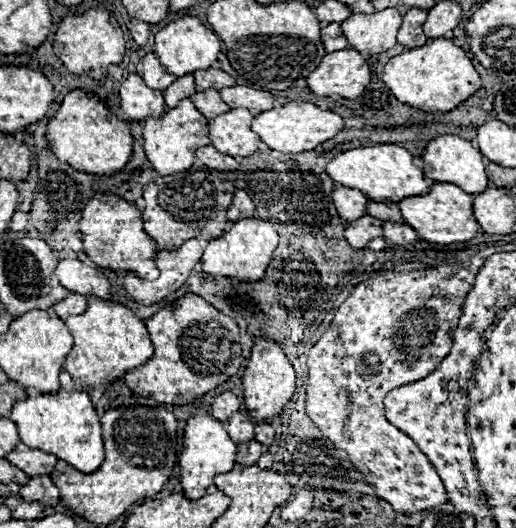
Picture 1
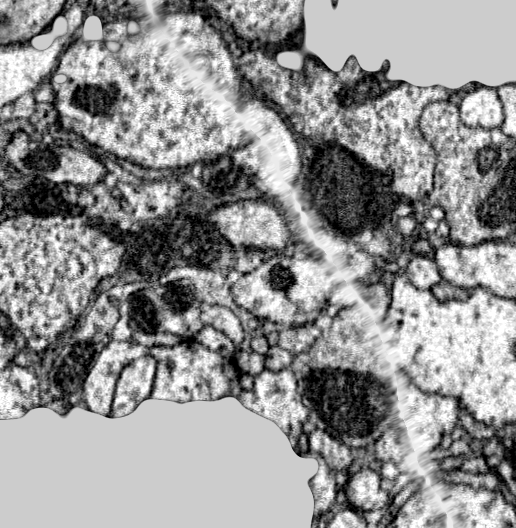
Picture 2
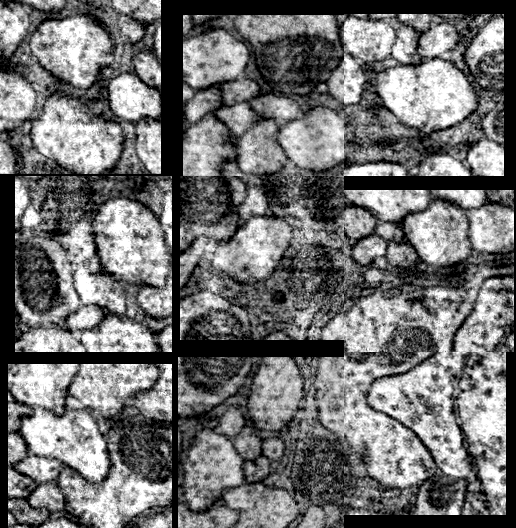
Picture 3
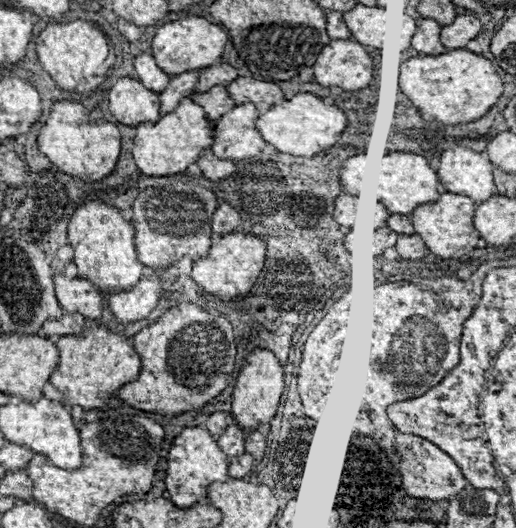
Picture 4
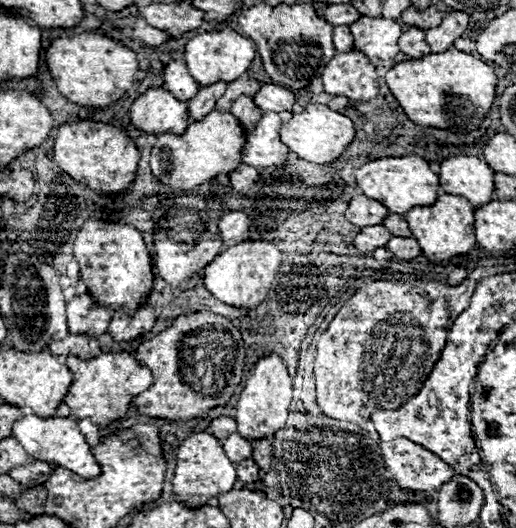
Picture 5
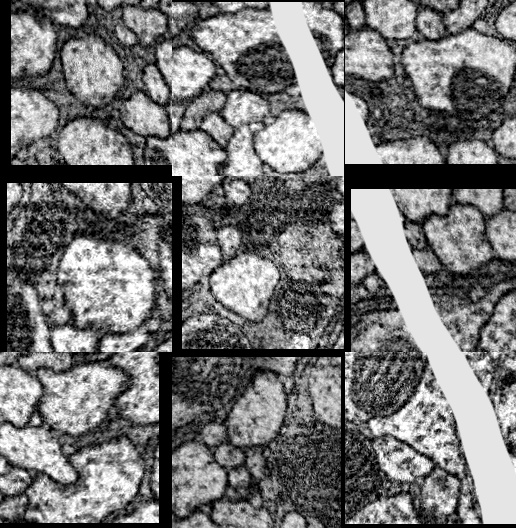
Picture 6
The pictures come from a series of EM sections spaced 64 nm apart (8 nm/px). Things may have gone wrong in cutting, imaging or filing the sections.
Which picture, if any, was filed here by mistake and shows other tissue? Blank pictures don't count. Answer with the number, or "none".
2

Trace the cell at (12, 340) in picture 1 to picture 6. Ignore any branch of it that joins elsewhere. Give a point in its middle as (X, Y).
(11, 392)

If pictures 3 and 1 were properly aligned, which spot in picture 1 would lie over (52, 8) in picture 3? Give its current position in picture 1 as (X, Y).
(74, 10)

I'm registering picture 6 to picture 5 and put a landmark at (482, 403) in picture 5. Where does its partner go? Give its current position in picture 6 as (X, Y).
(503, 390)

